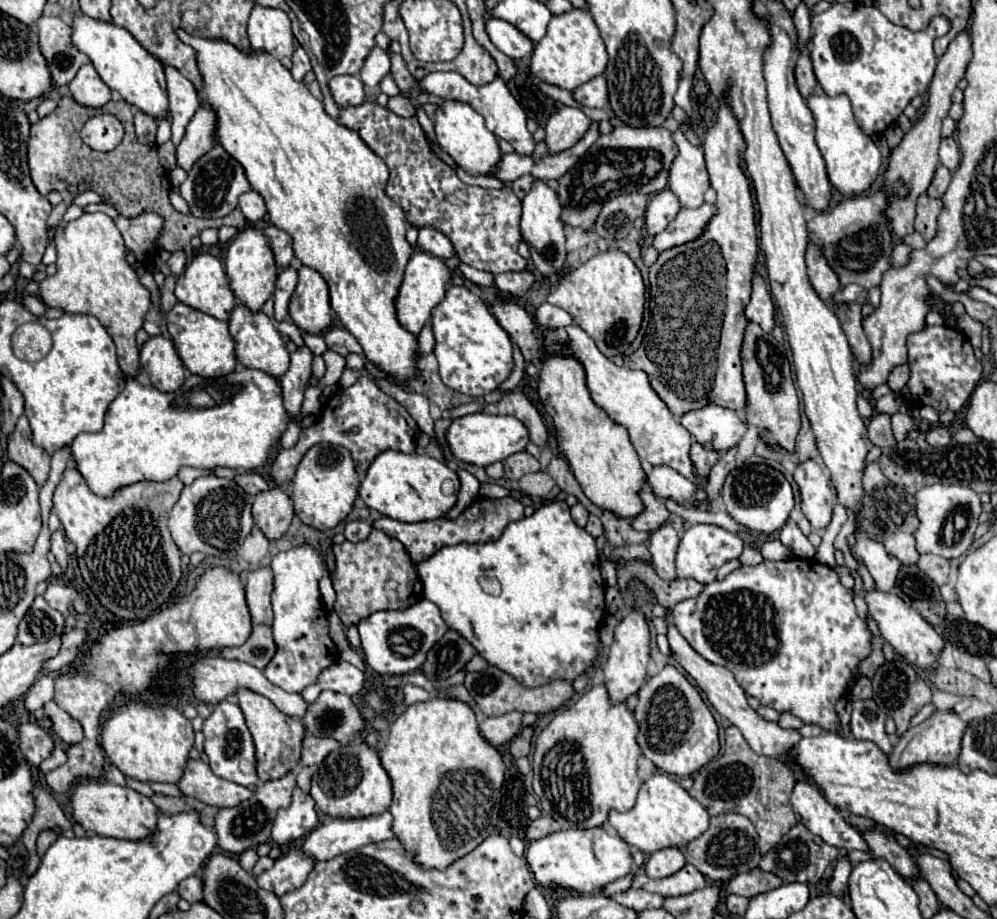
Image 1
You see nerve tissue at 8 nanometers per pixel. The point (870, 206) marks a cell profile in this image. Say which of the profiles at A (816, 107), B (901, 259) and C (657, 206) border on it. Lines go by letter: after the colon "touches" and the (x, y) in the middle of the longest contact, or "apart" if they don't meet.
A: touches (859, 194)
B: touches (890, 253)
C: apart

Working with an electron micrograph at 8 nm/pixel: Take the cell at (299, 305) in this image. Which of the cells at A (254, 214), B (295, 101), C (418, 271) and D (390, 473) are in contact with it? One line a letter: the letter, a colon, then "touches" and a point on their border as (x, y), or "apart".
A: apart
B: touches (326, 285)
C: apart
D: apart

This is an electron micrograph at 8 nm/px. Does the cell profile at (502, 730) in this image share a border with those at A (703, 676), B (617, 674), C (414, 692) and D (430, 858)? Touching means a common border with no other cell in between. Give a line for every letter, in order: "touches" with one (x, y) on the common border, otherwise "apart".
A: apart
B: apart
C: apart
D: touches (486, 739)

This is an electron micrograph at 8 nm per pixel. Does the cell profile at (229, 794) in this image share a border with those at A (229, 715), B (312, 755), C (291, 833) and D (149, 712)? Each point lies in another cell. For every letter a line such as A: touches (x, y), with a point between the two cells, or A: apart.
A: touches (227, 779)
B: apart
C: apart
D: touches (182, 771)

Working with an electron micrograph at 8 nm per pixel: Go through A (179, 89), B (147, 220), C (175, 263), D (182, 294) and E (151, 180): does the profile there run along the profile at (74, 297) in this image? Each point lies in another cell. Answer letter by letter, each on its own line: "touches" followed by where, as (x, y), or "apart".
A: apart
B: touches (120, 233)
C: apart
D: apart
E: touches (129, 263)

